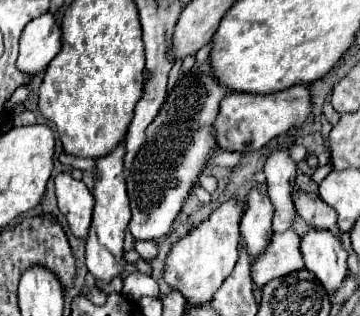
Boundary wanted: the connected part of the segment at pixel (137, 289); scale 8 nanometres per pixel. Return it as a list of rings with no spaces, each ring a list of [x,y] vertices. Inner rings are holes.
[[[132,272],[124,278],[124,288],[122,292],[132,298],[132,300],[140,300],[142,296],[158,296],[158,282],[142,272]]]

